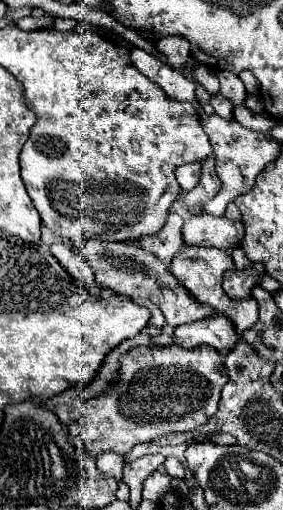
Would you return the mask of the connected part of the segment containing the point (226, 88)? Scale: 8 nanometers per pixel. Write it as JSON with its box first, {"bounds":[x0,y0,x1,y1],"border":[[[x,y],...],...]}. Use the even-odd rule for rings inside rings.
{"bounds":[219,72,247,104],"border":[[[219,72],[219,82],[221,82],[221,94],[225,98],[229,98],[233,104],[243,104],[243,98],[247,98],[245,86],[239,80],[239,76],[231,74],[231,72]]]}

